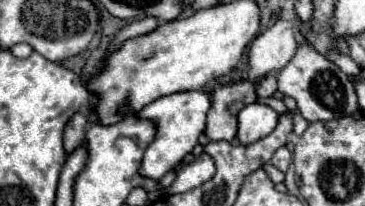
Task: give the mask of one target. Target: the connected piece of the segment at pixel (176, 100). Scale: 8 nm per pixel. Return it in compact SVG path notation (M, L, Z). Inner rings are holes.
M204 89L178 91L178 93L164 95L152 103L148 103L140 111L140 117L156 117L156 141L152 141L152 145L148 145L148 149L146 149L140 173L144 173L144 177L160 179L168 171L172 171L176 167L176 163L180 163L184 159L184 155L192 153L194 145L198 143L200 133L204 131L206 113L210 107L212 107L210 93L206 93Z

